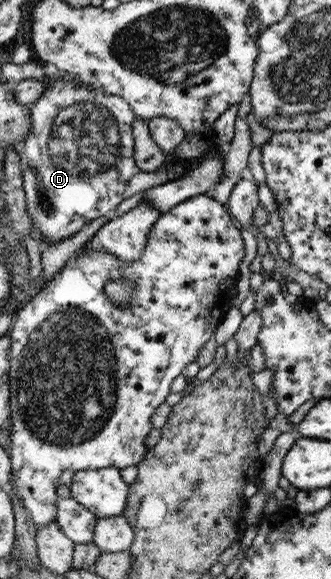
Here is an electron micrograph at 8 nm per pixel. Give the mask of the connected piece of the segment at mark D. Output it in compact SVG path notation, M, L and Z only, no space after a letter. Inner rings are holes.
M56 75L45 84L45 94L32 103L31 131L21 146L21 166L29 213L46 244L55 244L77 234L91 220L112 214L127 198L180 178L186 172L189 161L182 159L156 172L146 173L139 168L134 132L134 120L139 115L123 97L83 88L76 82L56 78Z

